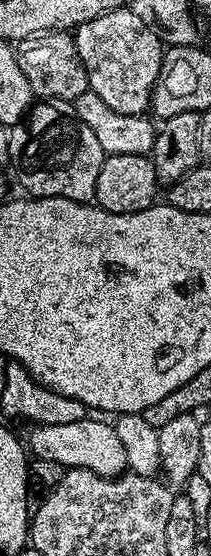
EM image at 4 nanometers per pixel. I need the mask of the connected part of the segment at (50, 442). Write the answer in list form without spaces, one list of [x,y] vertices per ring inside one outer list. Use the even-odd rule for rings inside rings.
[[[77,420],[59,424],[39,424],[31,427],[28,452],[35,460],[60,462],[62,468],[83,468],[92,470],[101,476],[116,477],[127,471],[125,450],[122,449],[117,430],[113,423],[105,424],[102,420]]]

